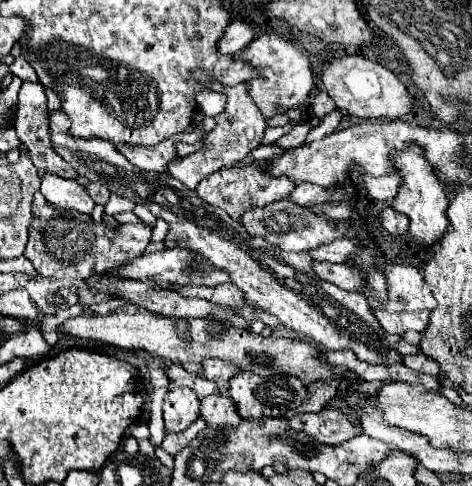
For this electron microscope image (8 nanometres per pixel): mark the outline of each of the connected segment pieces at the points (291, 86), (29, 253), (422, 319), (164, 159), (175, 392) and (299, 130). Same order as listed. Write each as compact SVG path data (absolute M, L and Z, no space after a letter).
M259 35L251 45L241 51L241 59L253 63L255 67L263 69L263 75L255 77L249 85L249 95L257 103L263 117L273 117L275 113L287 113L289 109L301 107L307 101L307 95L313 87L313 71L311 61L305 51L301 51L291 39L281 35Z
M41 193L33 197L33 221L29 225L29 241L25 247L25 257L33 263L35 271L45 277L73 277L89 279L105 273L133 257L145 253L151 241L151 227L147 225L119 225L115 229L107 227L103 221L93 221L91 215L77 217L69 211L59 211L51 207Z
M373 309L373 315L379 319L381 327L387 333L397 333L403 335L407 331L423 331L429 323L429 311L419 311L419 313L389 313L381 309Z
M165 139L163 143L155 147L129 147L123 145L119 151L141 171L153 171L153 173L165 173L167 175L167 163L179 159L175 149L175 139Z
M173 387L169 389L163 403L163 419L165 431L181 433L199 417L197 395L189 387Z
M300 123L279 138L275 144L284 149L299 147L304 143L307 133L309 133L310 130L310 126L306 123Z

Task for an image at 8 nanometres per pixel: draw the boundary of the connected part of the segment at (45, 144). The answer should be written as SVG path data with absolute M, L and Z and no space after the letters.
M23 81L21 99L15 107L15 115L17 115L17 121L15 121L17 135L19 135L21 143L29 149L31 161L35 163L35 167L45 169L45 171L59 175L59 177L65 177L65 179L73 179L77 175L75 169L69 163L65 163L51 147L51 137L49 137L49 131L47 131L47 97L45 97L45 87L41 83Z

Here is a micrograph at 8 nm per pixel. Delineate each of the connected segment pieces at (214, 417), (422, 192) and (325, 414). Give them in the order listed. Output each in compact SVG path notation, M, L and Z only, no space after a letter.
M221 391L201 401L201 415L213 427L235 427L241 421L235 403L231 403L231 397Z
M409 147L407 151L401 151L399 155L395 155L395 165L399 167L399 175L403 177L403 187L399 189L395 203L391 205L395 211L401 211L411 219L411 225L409 225L411 237L419 245L431 245L449 229L449 221L445 213L449 207L447 193L443 191L443 185L435 177L433 167L427 165L427 159L423 157L423 151L419 147Z
M323 409L321 413L301 413L289 419L291 429L303 431L325 445L339 445L363 433L359 425L351 423L339 409Z

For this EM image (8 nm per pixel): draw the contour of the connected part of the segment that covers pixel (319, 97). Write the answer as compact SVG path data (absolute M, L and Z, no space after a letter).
M319 91L313 97L313 105L315 105L315 115L317 117L323 117L327 111L333 111L335 109L335 103L329 99L329 95L325 91Z

